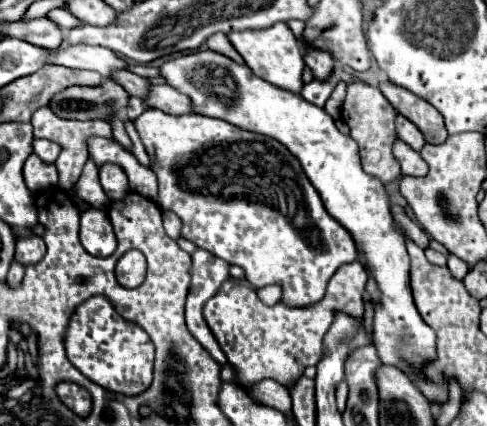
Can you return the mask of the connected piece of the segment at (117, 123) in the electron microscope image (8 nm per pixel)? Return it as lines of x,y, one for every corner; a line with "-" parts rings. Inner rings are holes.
115,116
115,120
107,120
107,122
113,126
113,138
115,138
121,146
125,146
125,148
131,150
131,140
129,140
129,136
127,136
127,132
125,132
125,124
121,122
121,118

